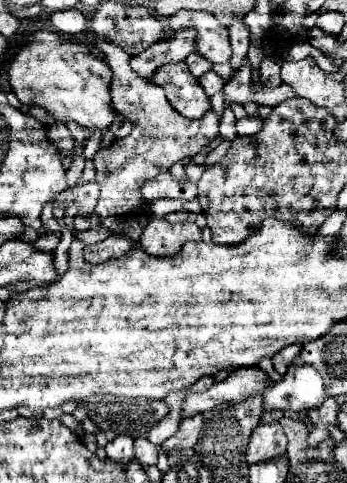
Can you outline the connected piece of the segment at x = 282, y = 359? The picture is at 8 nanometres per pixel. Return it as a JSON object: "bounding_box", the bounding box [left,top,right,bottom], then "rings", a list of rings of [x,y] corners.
{"bounding_box":[273,345,303,375],"rings":[[[289,345],[287,349],[281,349],[275,357],[273,357],[273,365],[275,365],[275,371],[279,373],[279,375],[285,375],[285,371],[287,371],[287,367],[291,365],[291,361],[299,355],[299,351],[301,351],[303,347],[301,345]]]}

